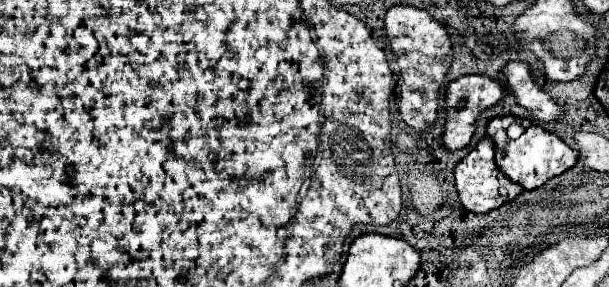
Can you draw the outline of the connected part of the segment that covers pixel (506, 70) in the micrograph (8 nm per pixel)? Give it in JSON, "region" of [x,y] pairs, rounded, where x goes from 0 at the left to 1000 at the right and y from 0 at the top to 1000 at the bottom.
{"region":[[[836,213],[826,233],[826,261],[833,268],[833,317],[846,338],[846,359],[865,387],[878,387],[878,415],[911,422],[924,401],[921,373],[875,289],[865,220]]]}

